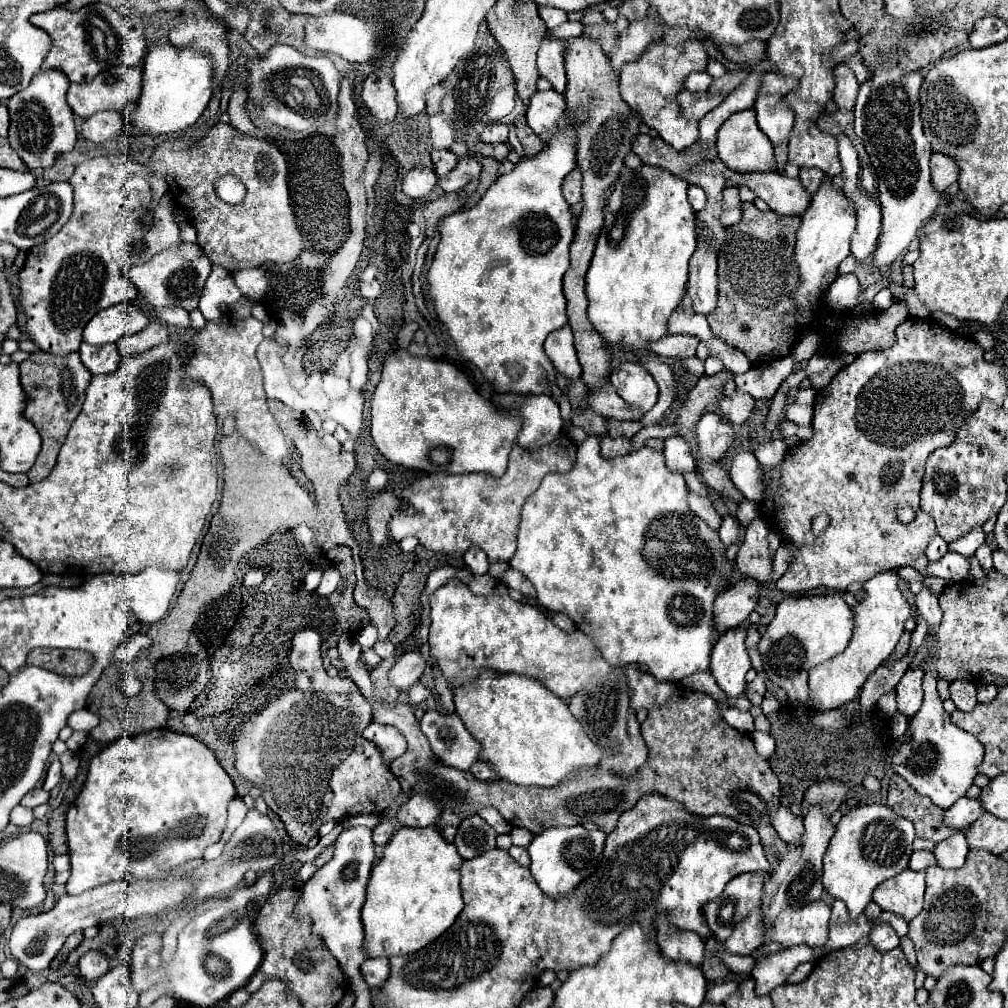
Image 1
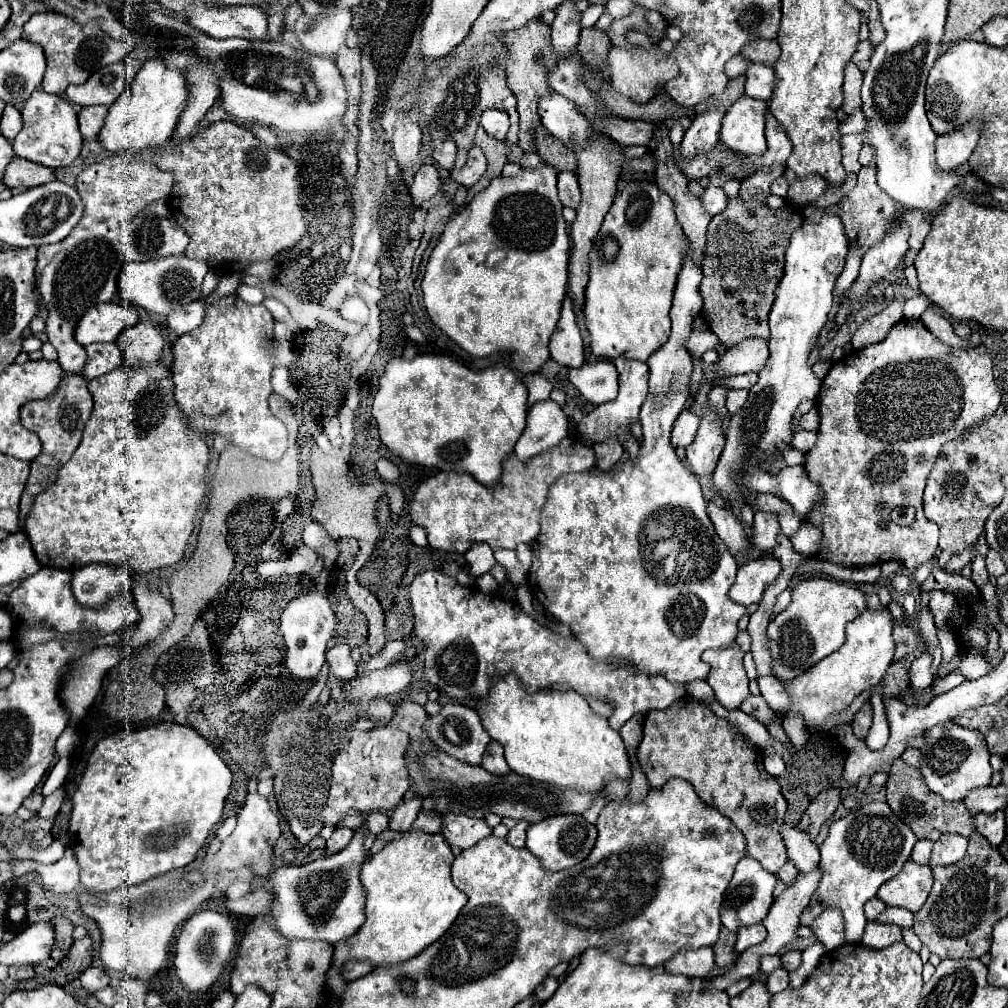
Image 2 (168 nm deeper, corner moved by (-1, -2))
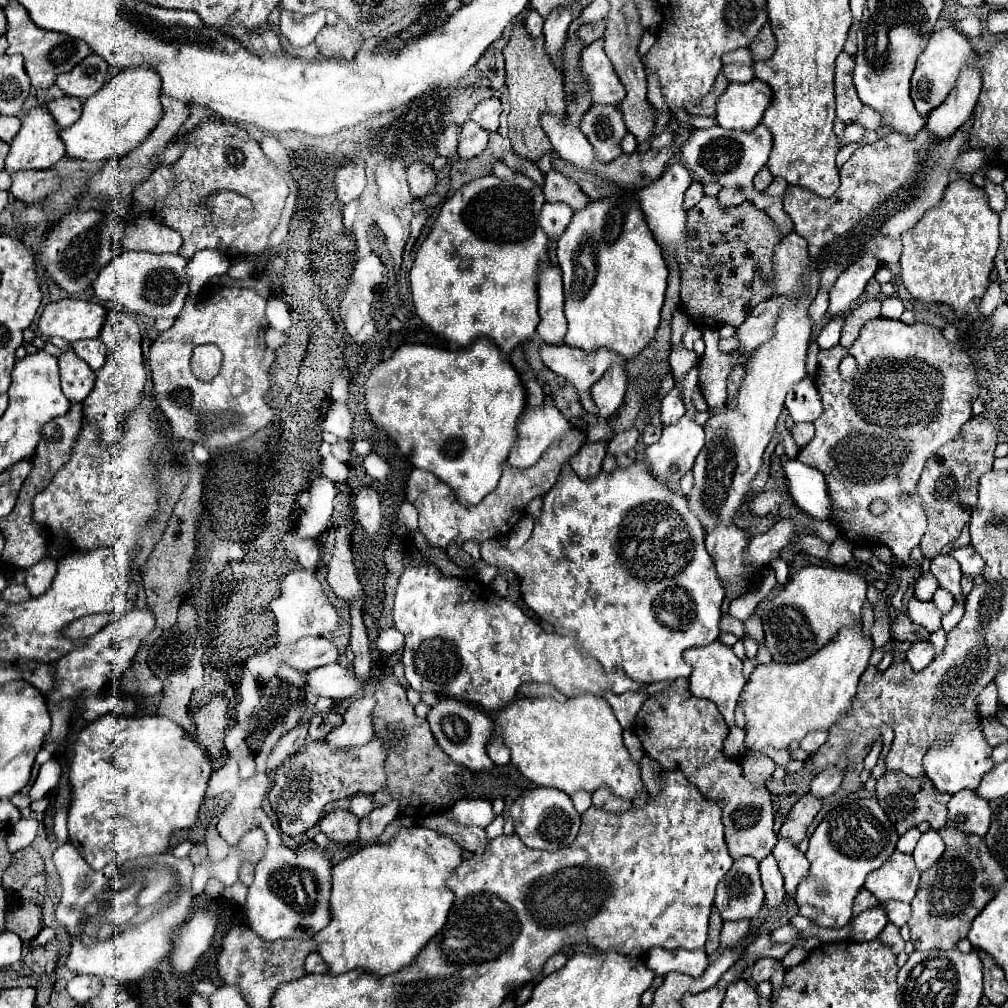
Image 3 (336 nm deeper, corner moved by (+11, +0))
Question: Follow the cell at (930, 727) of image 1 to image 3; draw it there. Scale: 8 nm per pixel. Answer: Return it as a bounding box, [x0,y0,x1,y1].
[923,725,993,793]

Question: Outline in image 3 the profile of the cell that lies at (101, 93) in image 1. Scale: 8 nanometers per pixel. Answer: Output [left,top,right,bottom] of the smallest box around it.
[57,55,109,99]

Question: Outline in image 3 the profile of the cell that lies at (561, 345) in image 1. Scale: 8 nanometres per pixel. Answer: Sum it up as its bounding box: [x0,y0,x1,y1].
[537,265,567,345]

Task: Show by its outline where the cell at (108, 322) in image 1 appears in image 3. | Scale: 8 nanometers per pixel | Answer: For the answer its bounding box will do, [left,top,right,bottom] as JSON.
[39,299,107,343]

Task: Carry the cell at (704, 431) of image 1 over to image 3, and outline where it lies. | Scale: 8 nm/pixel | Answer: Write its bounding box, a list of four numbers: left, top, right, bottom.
[647,411,705,489]

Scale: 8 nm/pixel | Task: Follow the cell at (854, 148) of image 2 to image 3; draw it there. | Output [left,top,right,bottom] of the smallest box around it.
[839,123,863,149]

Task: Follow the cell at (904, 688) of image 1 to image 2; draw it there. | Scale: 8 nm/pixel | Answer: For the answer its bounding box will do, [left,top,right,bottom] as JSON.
[909,653,935,693]

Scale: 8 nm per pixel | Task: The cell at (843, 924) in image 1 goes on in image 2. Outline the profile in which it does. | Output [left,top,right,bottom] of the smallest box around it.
[879,907,913,927]

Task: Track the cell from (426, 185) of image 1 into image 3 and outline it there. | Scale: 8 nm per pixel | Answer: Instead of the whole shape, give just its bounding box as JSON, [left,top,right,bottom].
[407,161,437,199]

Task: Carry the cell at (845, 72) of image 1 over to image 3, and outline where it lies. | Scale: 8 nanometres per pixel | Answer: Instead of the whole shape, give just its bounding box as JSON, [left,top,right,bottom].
[835,53,863,123]

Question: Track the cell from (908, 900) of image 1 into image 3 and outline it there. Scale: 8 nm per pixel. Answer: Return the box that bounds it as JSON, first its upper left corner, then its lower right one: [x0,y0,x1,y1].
[865,851,919,903]

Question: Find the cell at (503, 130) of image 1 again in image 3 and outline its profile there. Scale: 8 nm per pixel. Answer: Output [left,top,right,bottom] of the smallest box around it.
[471,99,501,133]

